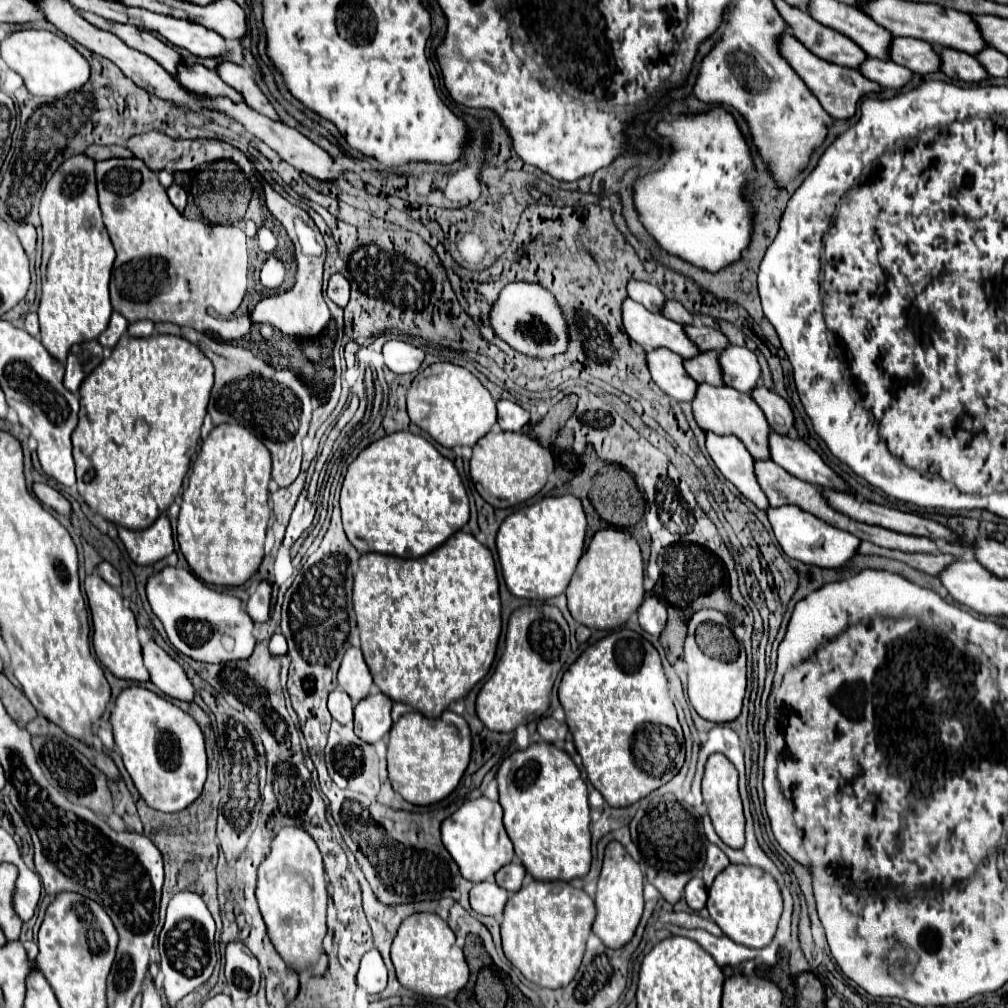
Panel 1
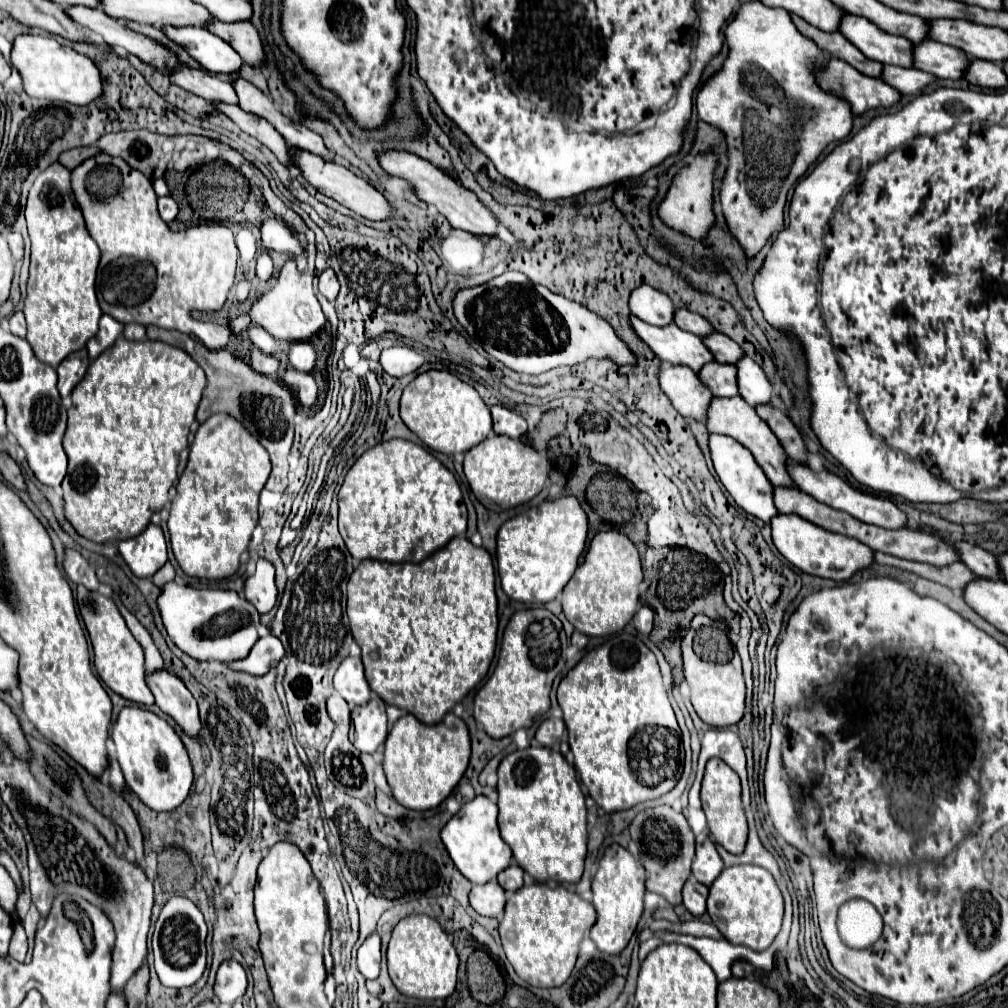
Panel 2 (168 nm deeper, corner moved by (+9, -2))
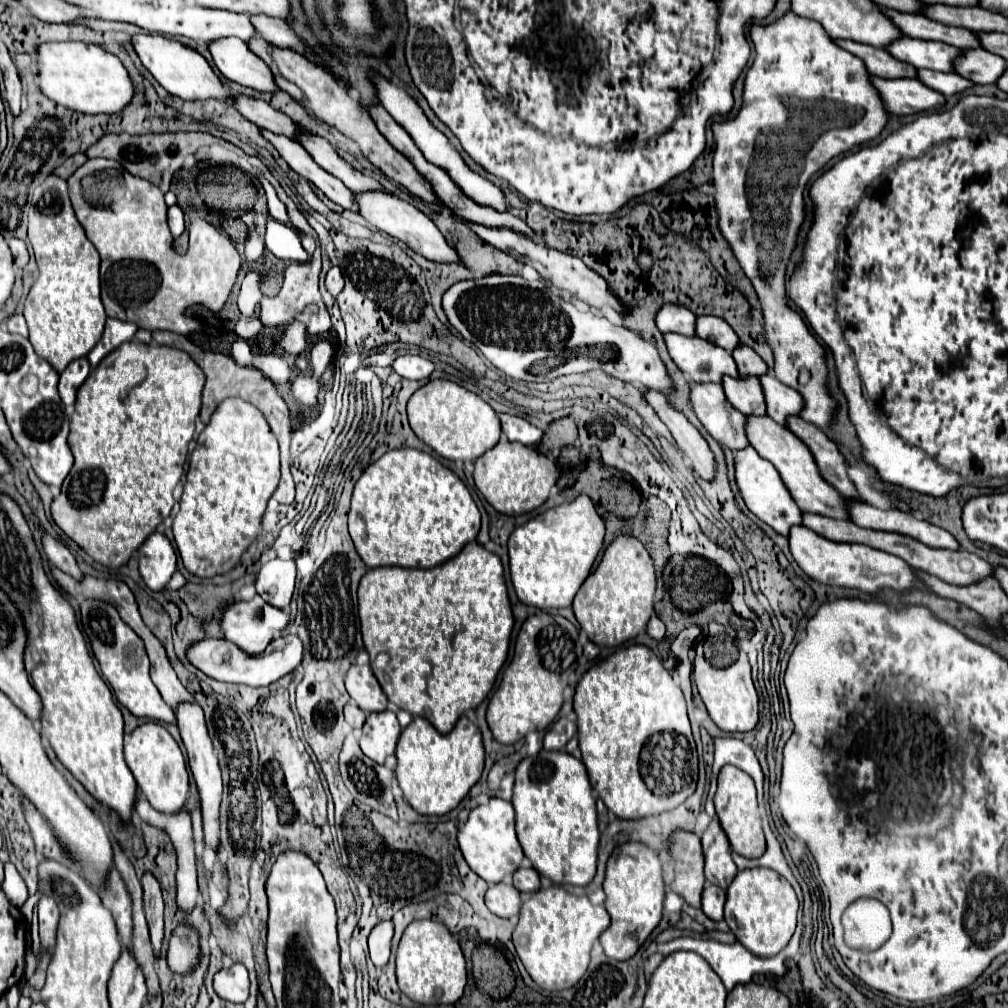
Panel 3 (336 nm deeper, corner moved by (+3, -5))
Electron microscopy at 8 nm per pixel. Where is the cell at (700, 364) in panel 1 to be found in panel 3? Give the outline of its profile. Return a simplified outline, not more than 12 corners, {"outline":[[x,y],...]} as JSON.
{"outline":[[723,377],[725,397],[743,415],[765,415],[757,377]]}

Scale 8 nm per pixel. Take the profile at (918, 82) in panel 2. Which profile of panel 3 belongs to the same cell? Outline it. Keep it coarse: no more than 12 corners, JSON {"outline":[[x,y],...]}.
{"outline":[[919,69],[917,79],[947,97],[973,85],[957,73]]}

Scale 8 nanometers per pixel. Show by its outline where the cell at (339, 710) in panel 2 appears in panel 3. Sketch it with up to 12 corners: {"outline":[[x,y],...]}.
{"outline":[[349,701],[343,709],[345,721],[357,729],[363,725],[363,711]]}

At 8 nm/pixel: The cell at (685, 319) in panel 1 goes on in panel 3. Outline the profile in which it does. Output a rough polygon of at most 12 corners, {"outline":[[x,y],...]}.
{"outline":[[697,317],[695,335],[733,351],[735,331],[721,317]]}

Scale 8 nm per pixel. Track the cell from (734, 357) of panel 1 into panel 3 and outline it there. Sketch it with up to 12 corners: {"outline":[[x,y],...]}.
{"outline":[[769,373],[759,377],[767,415],[785,425],[803,399]]}

